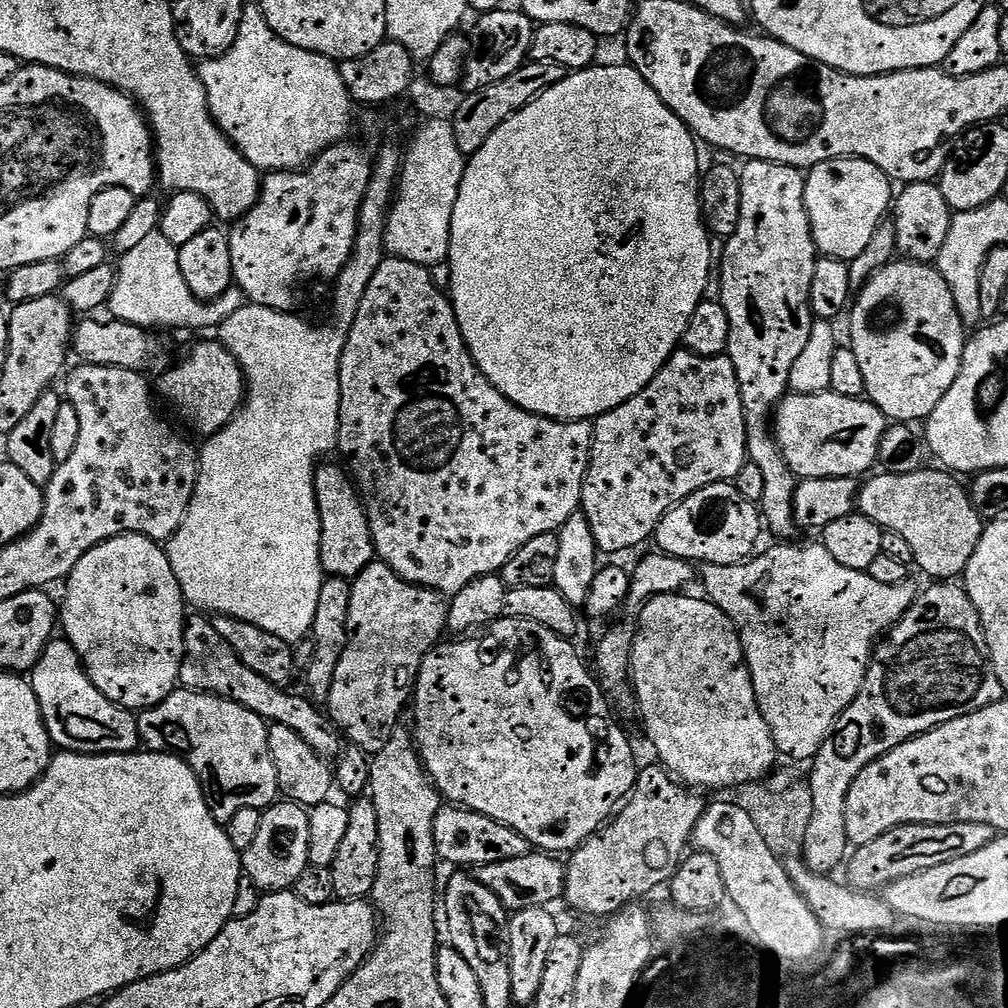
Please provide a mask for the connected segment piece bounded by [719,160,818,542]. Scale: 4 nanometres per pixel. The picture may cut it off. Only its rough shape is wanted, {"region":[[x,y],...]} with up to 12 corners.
{"region":[[750,160],[720,305],[759,510],[797,539],[770,427],[810,342],[805,173]]}

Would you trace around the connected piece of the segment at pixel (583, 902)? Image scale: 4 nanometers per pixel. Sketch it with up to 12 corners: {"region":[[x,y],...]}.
{"region":[[659,763],[567,857],[563,899],[611,918],[669,883],[706,807]]}

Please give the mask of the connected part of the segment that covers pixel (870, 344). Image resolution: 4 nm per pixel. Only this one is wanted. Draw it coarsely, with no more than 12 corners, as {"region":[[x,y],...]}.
{"region":[[932,264],[855,293],[850,347],[889,421],[927,421],[966,325]]}

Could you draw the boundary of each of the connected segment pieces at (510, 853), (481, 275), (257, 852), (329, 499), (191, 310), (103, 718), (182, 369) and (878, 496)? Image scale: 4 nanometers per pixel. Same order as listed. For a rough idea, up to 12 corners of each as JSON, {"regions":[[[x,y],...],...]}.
{"regions":[[[441,806],[434,846],[443,863],[475,870],[534,848],[486,814]],[[624,62],[467,157],[484,377],[595,421],[710,278],[697,137]],[[263,809],[242,872],[261,893],[295,889],[310,854],[309,809]],[[339,463],[316,470],[320,564],[355,578],[373,563],[364,501]],[[158,230],[123,253],[106,308],[149,330],[215,329],[246,302],[197,299]],[[67,639],[30,673],[57,749],[141,747],[137,713],[94,686]],[[219,342],[196,344],[158,392],[213,436],[244,403],[244,372]],[[884,470],[859,515],[910,542],[933,581],[963,577],[986,521],[951,471]]]}

